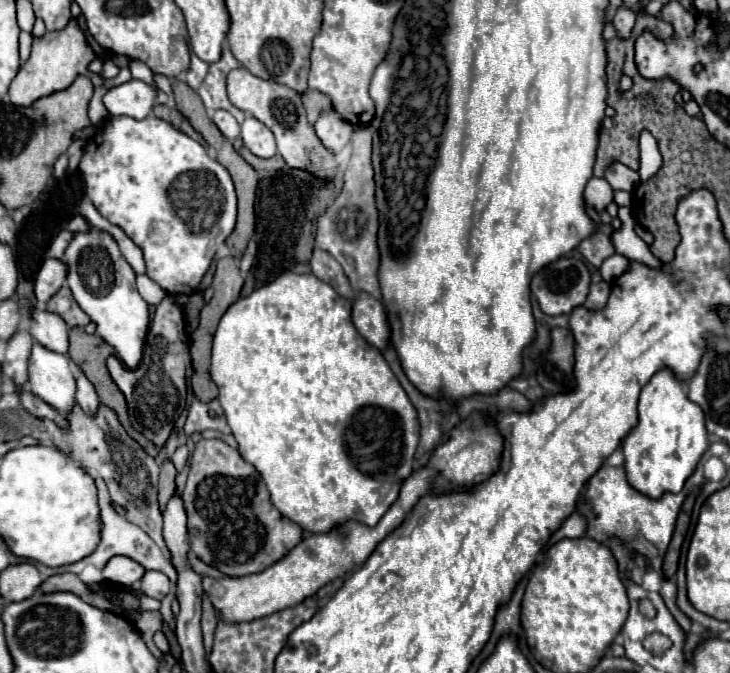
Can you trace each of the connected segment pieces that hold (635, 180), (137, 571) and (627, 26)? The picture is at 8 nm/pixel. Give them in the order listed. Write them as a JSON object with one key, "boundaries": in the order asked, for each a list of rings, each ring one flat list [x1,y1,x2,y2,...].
{"boundaries":[[[612,163,608,169,606,169,606,181,612,185,614,191,632,191,638,183,640,183,640,177,636,171,628,169,626,165,620,165,620,163]],[[124,555,112,557,106,563,104,571,102,571,104,579,114,581,114,583,120,583,120,585,126,585,126,587,130,587,136,581,140,581,144,577,144,573,146,573,146,569,140,563,136,563,134,559,128,559]],[[620,5,616,9,616,15,614,15,612,23,614,23,616,31,618,31,618,37,630,37,630,31,634,27,634,19,636,19,636,15,632,11,628,11,628,7]]]}

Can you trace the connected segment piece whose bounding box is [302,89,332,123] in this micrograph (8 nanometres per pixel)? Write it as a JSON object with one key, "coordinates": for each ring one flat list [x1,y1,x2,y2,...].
{"coordinates":[[308,89,302,95,302,101,304,101,304,107,308,111,308,121,310,123,314,123,318,119,318,115,332,105,330,99,328,99,328,95,324,95,322,91,316,91,316,89]]}

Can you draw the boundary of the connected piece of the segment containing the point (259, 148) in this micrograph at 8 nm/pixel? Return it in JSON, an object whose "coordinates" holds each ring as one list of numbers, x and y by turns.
{"coordinates":[[246,117,246,121,242,123,242,141,244,145,262,159,270,159,276,155,276,139,272,135,272,131,260,123,256,117]]}

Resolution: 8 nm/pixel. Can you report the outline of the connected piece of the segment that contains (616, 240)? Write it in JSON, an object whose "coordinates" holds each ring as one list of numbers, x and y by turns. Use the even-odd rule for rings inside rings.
{"coordinates":[[630,211,620,213,620,221,622,221,622,227,612,231,612,245,614,245,616,253,628,257,630,261,644,263,646,267,660,269,662,267,662,261,656,259,650,253,650,247,634,233,634,219,632,219]]}

